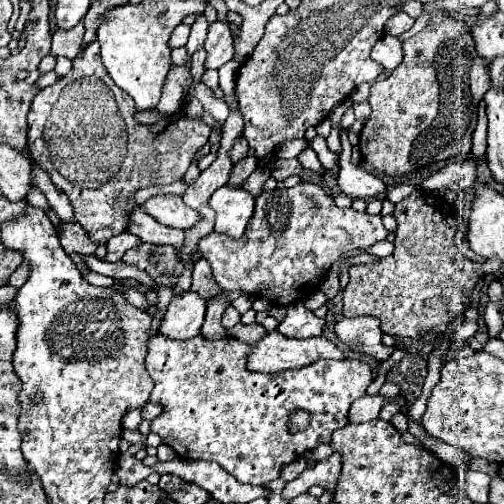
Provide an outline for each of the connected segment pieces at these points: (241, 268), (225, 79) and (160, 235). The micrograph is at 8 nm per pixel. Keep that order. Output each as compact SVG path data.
M307 181L291 189L277 187L273 191L263 191L255 199L255 213L247 223L243 237L233 239L213 231L199 241L197 251L211 263L213 277L223 291L243 291L253 297L269 299L273 305L289 305L293 301L303 301L307 295L317 291L311 285L319 285L323 281L337 257L355 249L367 249L385 237L387 229L383 227L379 215L371 217L369 213L357 213L351 207L339 209L333 203L333 197L329 197L319 185Z
M229 61L227 65L223 65L219 69L219 85L221 89L225 91L225 103L231 107L231 109L237 109L237 101L233 97L233 87L235 87L235 73L239 69L239 63L235 61Z
M135 207L135 211L129 213L129 223L127 229L135 237L139 237L143 243L153 243L153 245L173 245L175 249L183 247L183 229L173 229L173 227L163 227L151 215L141 211L141 207Z

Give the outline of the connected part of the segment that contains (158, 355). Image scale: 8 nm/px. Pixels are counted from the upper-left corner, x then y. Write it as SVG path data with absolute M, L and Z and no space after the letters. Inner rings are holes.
M155 335L149 339L145 369L155 381L151 403L161 403L163 413L151 421L151 431L173 447L179 457L219 463L241 483L267 487L279 477L281 467L303 457L319 443L329 443L335 429L349 419L349 407L365 395L373 371L365 361L341 359L311 363L279 373L253 373L245 367L249 345L223 337L217 341L201 335L183 343ZM297 409L311 415L303 431L289 431L289 417Z

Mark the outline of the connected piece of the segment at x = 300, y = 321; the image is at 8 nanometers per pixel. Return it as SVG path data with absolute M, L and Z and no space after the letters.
M293 303L291 307L287 307L287 319L277 329L287 337L309 339L309 337L319 337L323 325L325 321L307 311L303 303Z

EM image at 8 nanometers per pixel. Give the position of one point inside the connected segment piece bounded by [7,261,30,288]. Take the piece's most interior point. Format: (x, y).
(18, 278)

